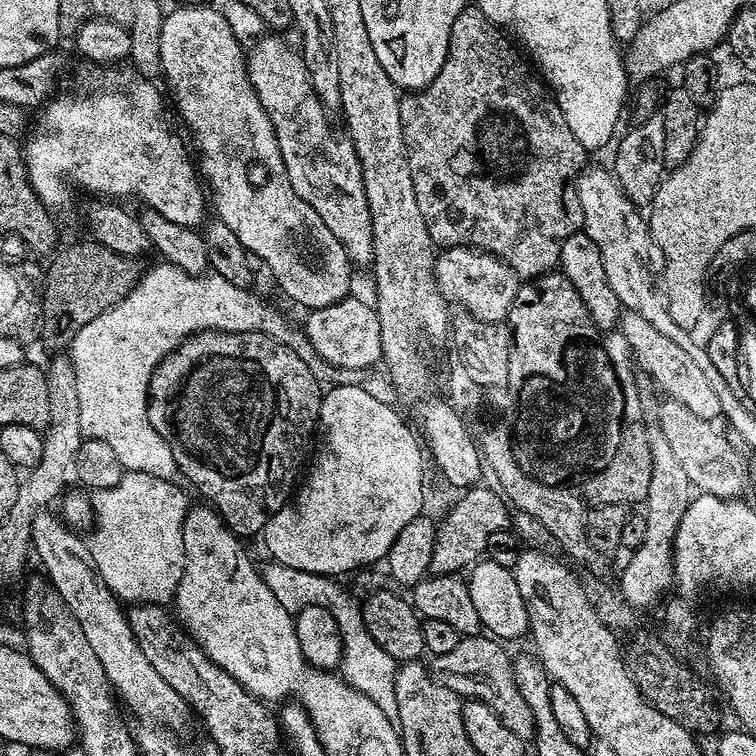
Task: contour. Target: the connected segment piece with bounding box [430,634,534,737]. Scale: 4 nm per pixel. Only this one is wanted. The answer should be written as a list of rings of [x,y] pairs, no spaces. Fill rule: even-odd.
[[[488,634],[466,636],[447,654],[431,657],[430,668],[442,686],[464,700],[477,700],[490,706],[494,714],[513,734],[527,737],[534,729],[534,714],[518,688],[513,657],[508,657],[505,645]]]

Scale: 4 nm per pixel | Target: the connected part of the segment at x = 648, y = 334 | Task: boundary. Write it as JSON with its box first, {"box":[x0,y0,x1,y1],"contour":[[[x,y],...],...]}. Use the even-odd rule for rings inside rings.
{"box":[618,311,721,421],"contour":[[[625,311],[618,323],[618,332],[624,335],[624,340],[629,348],[640,358],[645,370],[652,375],[656,382],[655,387],[662,391],[667,397],[682,402],[686,410],[698,414],[698,418],[706,418],[715,421],[721,415],[718,396],[714,394],[709,379],[702,374],[701,368],[686,354],[682,347],[663,337],[661,331],[646,322],[641,314]]]}

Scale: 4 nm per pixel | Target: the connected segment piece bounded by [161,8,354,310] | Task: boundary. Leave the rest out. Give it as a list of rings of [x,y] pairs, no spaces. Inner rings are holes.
[[[176,8],[172,13],[169,11],[167,15],[165,15],[164,25],[162,26],[161,73],[163,79],[168,79],[168,84],[172,87],[172,96],[176,99],[176,108],[180,111],[181,118],[188,123],[190,131],[196,132],[196,144],[200,147],[200,160],[198,156],[198,164],[202,169],[203,179],[210,189],[211,199],[212,196],[216,199],[216,216],[218,220],[225,223],[226,226],[238,236],[238,240],[247,253],[254,254],[255,256],[256,252],[257,258],[272,271],[273,278],[280,283],[281,290],[284,291],[294,303],[301,304],[304,310],[328,307],[332,303],[337,303],[343,300],[344,297],[347,297],[350,292],[348,287],[352,284],[354,265],[352,261],[349,260],[346,250],[338,242],[338,238],[334,238],[330,226],[326,226],[326,222],[322,222],[320,215],[318,215],[306,201],[302,198],[298,198],[294,186],[290,186],[288,171],[282,162],[282,150],[278,150],[276,131],[270,122],[270,118],[266,114],[266,110],[262,104],[258,102],[258,94],[252,89],[252,83],[248,77],[245,49],[242,47],[241,41],[237,40],[235,34],[230,30],[230,26],[226,22],[223,11],[216,9],[215,12],[212,8]]]

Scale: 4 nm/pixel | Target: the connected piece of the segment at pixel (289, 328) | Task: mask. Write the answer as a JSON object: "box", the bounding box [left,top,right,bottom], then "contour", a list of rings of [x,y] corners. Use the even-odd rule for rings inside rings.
{"box":[70,262,330,481],"contour":[[[160,262],[160,265],[158,265],[157,268],[152,268],[149,272],[147,269],[147,271],[145,271],[136,281],[136,284],[133,285],[128,296],[122,298],[122,300],[112,309],[106,309],[105,312],[99,314],[93,321],[90,321],[88,325],[82,325],[80,332],[77,333],[71,342],[70,357],[74,368],[74,374],[77,375],[79,413],[81,414],[81,430],[83,435],[94,440],[107,442],[107,444],[113,448],[114,454],[118,454],[118,458],[121,460],[125,470],[154,474],[156,478],[175,481],[177,477],[180,476],[180,468],[174,462],[174,454],[170,450],[170,446],[166,446],[164,439],[156,433],[154,426],[150,426],[150,418],[148,417],[148,383],[161,360],[165,360],[165,358],[170,355],[183,340],[187,340],[189,336],[196,335],[197,332],[260,332],[264,336],[269,336],[274,342],[284,344],[290,350],[294,350],[294,354],[298,354],[298,358],[302,358],[302,362],[306,362],[306,370],[310,370],[310,374],[314,374],[314,378],[321,384],[321,386],[327,385],[329,383],[327,380],[330,365],[326,358],[314,348],[305,333],[301,331],[299,327],[296,329],[294,325],[288,324],[283,314],[280,313],[274,305],[267,304],[262,297],[255,296],[254,293],[255,291],[234,286],[233,283],[228,282],[224,278],[215,274],[191,276],[190,274],[186,274],[186,270],[176,268],[173,264],[167,262]]]}

